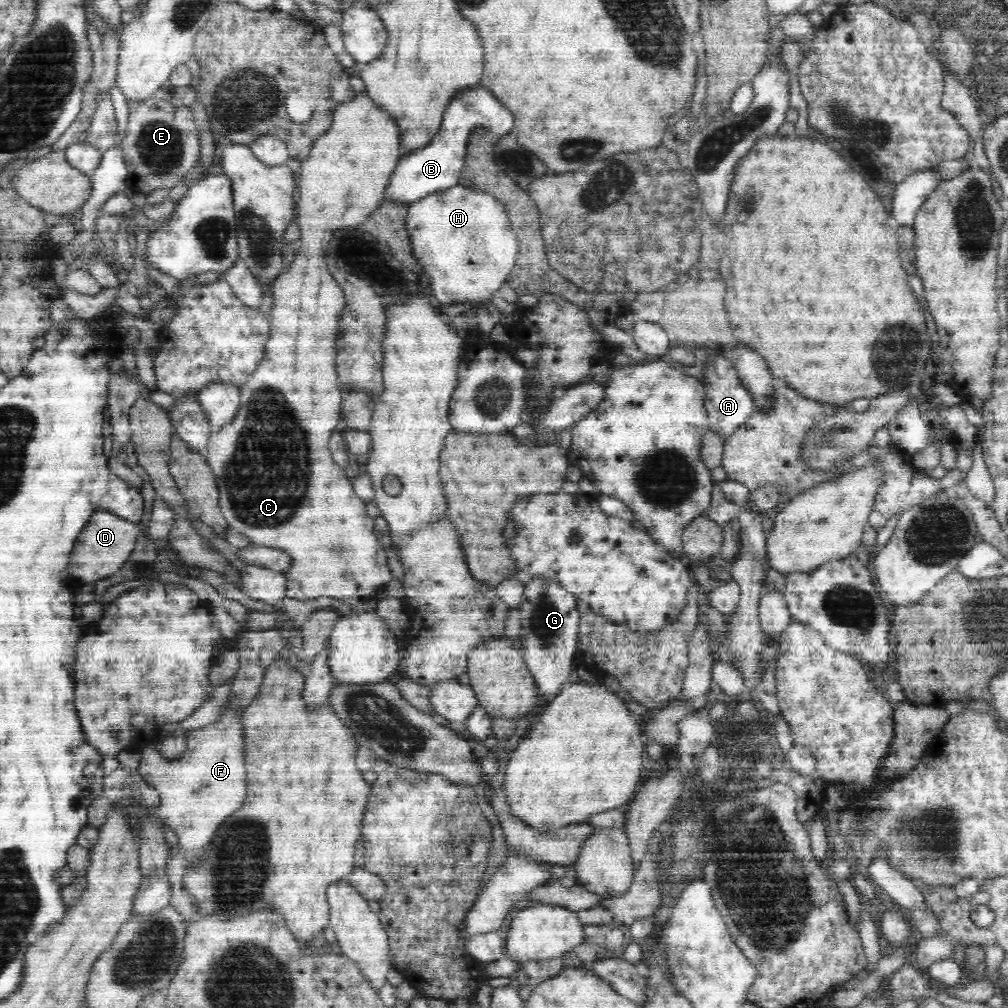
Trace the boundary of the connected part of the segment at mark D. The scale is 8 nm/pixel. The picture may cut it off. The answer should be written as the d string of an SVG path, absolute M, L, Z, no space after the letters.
M95 512L74 544L74 550L70 556L70 566L67 568L69 573L86 585L118 572L134 551L136 538L140 532L137 525L114 515L114 512Z

